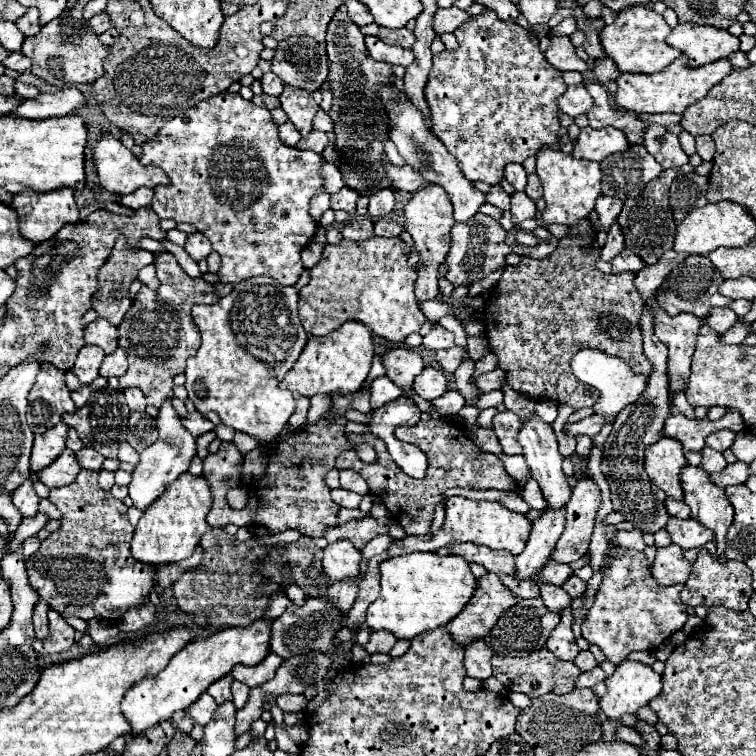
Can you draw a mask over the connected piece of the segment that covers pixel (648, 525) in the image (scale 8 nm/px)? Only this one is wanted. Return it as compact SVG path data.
M648 312L642 314L640 320L642 326L642 334L644 334L644 354L646 358L652 362L652 372L648 378L648 386L646 386L646 402L634 402L628 404L614 420L612 424L612 432L604 444L604 458L602 458L602 472L604 478L610 486L612 492L612 504L614 504L614 512L624 514L626 522L630 522L636 530L640 532L658 532L666 526L670 514L666 510L666 494L656 488L656 484L652 484L652 480L648 478L646 470L644 470L644 450L648 444L656 442L662 438L662 428L666 418L670 416L670 392L668 392L668 348L666 344L662 344L654 332L652 332L652 316L648 316Z

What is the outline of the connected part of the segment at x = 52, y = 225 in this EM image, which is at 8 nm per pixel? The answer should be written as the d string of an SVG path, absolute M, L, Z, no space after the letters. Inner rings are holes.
M56 188L50 192L24 190L14 196L12 206L20 212L20 232L40 244L52 238L64 224L80 222L72 188Z

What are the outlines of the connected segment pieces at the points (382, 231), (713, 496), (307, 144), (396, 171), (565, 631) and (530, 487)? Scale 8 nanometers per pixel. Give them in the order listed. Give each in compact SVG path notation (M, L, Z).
M388 218L374 220L374 234L376 236L400 236L400 232L402 232L402 226L388 220Z
M684 466L682 474L682 488L684 488L684 502L690 506L690 518L700 520L716 534L718 554L724 554L726 548L726 532L734 520L734 508L726 498L724 490L718 488L710 474L700 466Z
M312 130L308 136L304 136L296 148L300 150L314 150L314 152L322 152L322 148L326 148L328 144L328 134L322 130Z
M384 154L382 156L382 164L386 168L386 176L388 180L392 182L392 186L396 190L404 190L404 192L416 192L422 188L424 184L424 178L414 170L414 168L408 168L408 166L394 166L388 156Z
M570 610L564 612L564 616L560 618L560 624L552 630L552 636L546 642L546 648L558 656L560 660L574 660L576 654L580 652L574 634L572 634L572 614Z
M532 478L526 482L526 486L524 486L524 490L522 490L522 498L524 498L526 504L528 504L530 508L534 508L534 510L544 512L544 510L548 508L548 504L544 502L544 496L542 496L542 492L540 492L538 482L532 480Z

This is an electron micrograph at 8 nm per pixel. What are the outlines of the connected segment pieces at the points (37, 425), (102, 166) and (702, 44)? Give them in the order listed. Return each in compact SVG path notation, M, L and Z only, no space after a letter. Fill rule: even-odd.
M46 362L28 394L28 424L34 434L46 432L62 422L64 412L74 412L76 406L64 382L66 372Z
M108 132L100 134L100 138L94 144L94 166L96 166L98 178L100 178L100 186L106 188L108 192L114 192L114 194L120 194L120 196L130 194L130 192L134 192L142 186L154 188L158 184L168 184L168 178L164 176L164 172L158 166L154 166L154 164L142 166L138 162L138 158L118 138L114 138Z
M694 22L674 26L666 42L682 50L692 68L726 58L740 46L738 38L728 30L716 30L712 26L700 26Z

